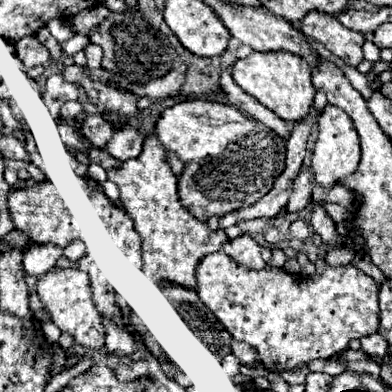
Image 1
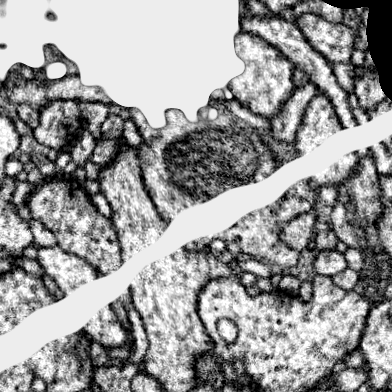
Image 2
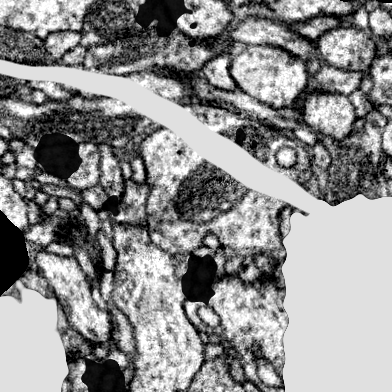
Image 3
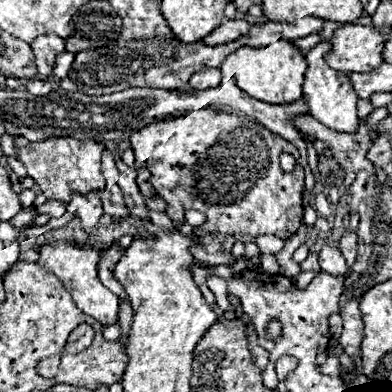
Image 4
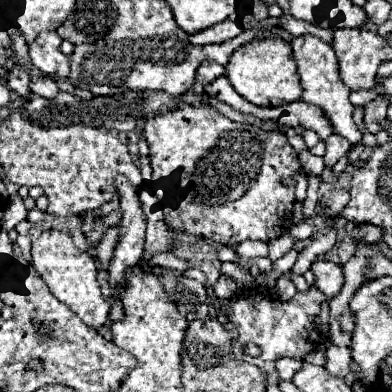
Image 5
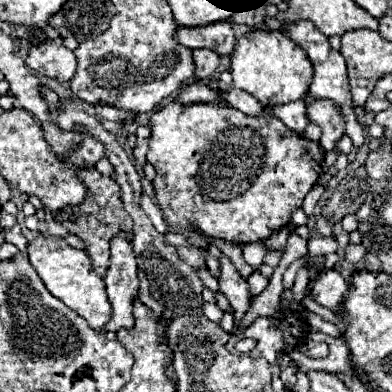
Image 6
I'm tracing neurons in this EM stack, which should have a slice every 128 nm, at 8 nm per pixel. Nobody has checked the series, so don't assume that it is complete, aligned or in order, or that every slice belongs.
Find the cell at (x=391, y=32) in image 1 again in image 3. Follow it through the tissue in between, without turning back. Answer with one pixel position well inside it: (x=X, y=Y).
(x=382, y=24)

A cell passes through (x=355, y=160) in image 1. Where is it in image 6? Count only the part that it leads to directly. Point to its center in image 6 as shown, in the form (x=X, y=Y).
(x=330, y=81)

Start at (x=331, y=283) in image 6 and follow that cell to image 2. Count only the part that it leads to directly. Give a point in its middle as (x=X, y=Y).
(x=329, y=263)

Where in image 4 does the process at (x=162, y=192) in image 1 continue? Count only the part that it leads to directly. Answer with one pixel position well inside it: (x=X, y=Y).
(x=169, y=321)

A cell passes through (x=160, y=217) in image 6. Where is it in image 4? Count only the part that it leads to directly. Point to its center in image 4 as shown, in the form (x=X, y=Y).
(x=62, y=167)

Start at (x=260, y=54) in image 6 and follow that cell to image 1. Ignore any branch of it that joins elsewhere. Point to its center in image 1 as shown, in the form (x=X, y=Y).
(x=280, y=82)

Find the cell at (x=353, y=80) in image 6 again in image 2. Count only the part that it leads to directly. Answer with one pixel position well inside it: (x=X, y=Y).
(x=334, y=40)

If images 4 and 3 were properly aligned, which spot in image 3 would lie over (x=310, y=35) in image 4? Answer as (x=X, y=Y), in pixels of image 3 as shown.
(x=309, y=37)

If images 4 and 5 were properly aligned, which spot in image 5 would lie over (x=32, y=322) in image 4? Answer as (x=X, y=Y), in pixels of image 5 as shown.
(x=27, y=324)

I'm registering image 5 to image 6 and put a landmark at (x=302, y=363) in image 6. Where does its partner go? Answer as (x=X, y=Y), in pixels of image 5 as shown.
(x=302, y=363)

